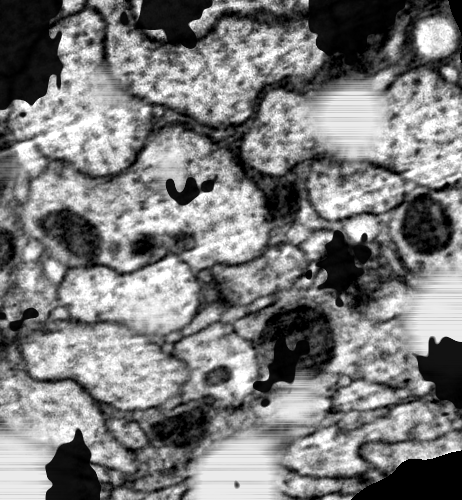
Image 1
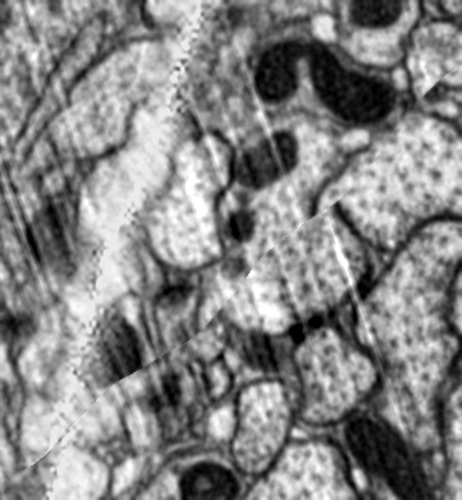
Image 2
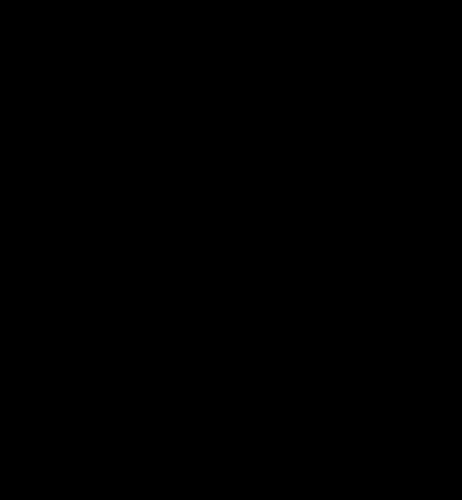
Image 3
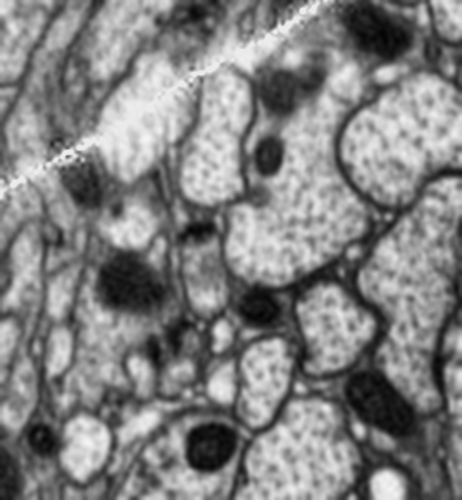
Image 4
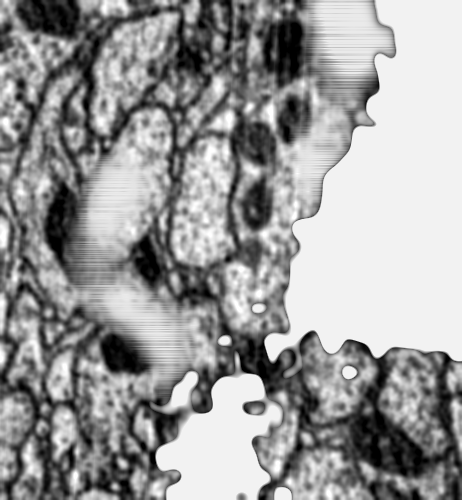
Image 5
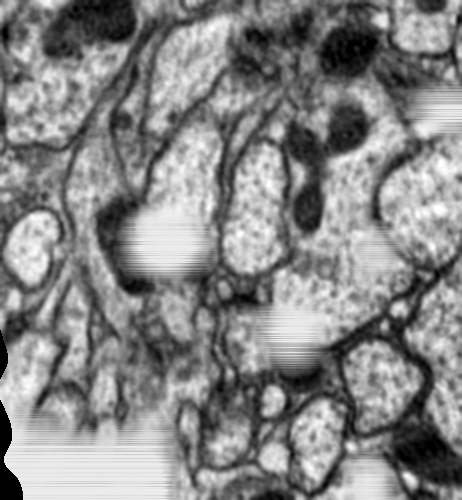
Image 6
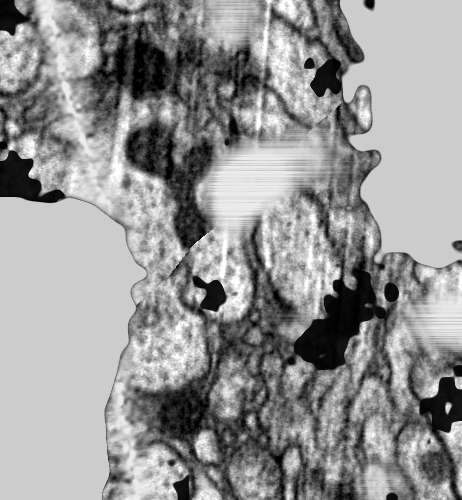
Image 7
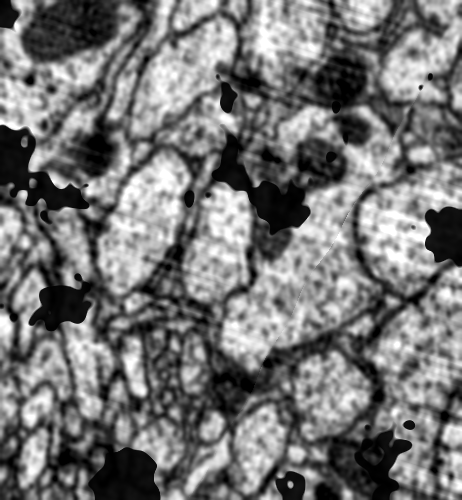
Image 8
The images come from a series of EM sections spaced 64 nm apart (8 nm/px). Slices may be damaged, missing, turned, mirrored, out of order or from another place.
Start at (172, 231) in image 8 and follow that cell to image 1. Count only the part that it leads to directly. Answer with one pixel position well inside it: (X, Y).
(115, 365)

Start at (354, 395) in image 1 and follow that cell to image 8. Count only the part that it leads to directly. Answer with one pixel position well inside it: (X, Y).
(33, 460)

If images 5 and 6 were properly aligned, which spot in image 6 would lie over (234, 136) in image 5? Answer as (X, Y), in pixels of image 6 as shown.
(286, 143)

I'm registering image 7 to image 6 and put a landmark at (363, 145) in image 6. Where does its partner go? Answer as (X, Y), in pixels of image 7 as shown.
(134, 167)

